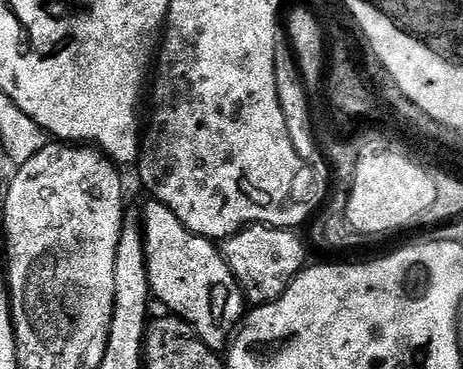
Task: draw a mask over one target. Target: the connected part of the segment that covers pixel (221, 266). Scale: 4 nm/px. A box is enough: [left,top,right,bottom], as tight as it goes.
[143,199,234,351]

